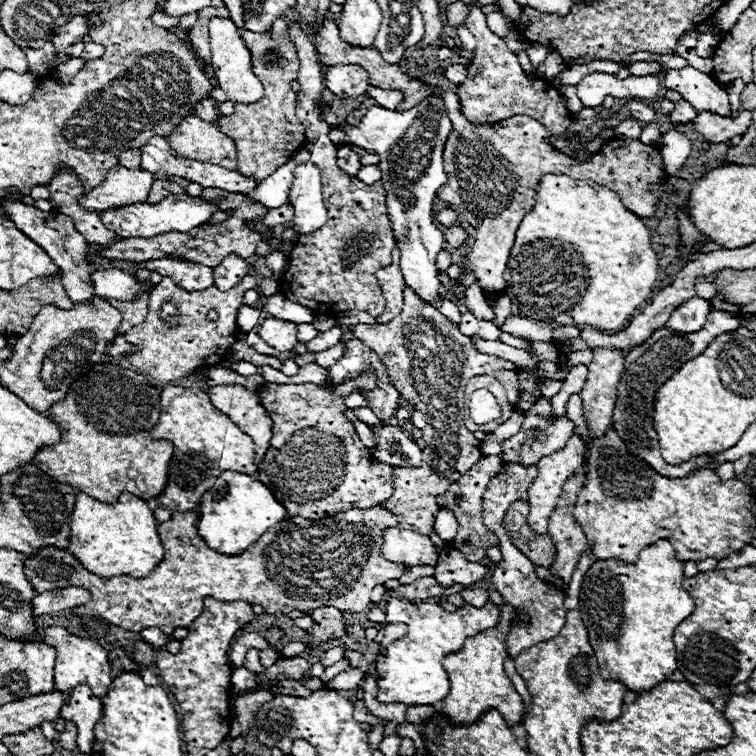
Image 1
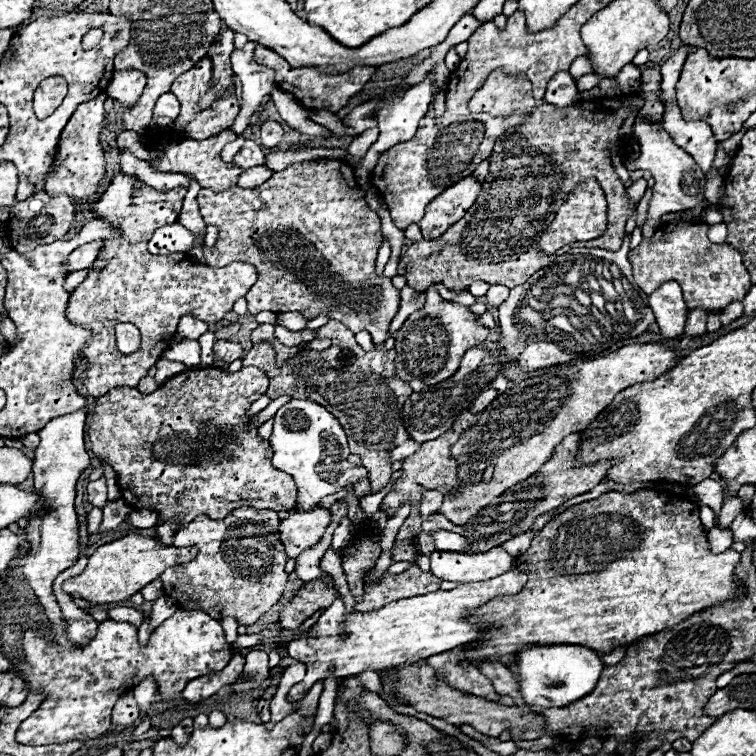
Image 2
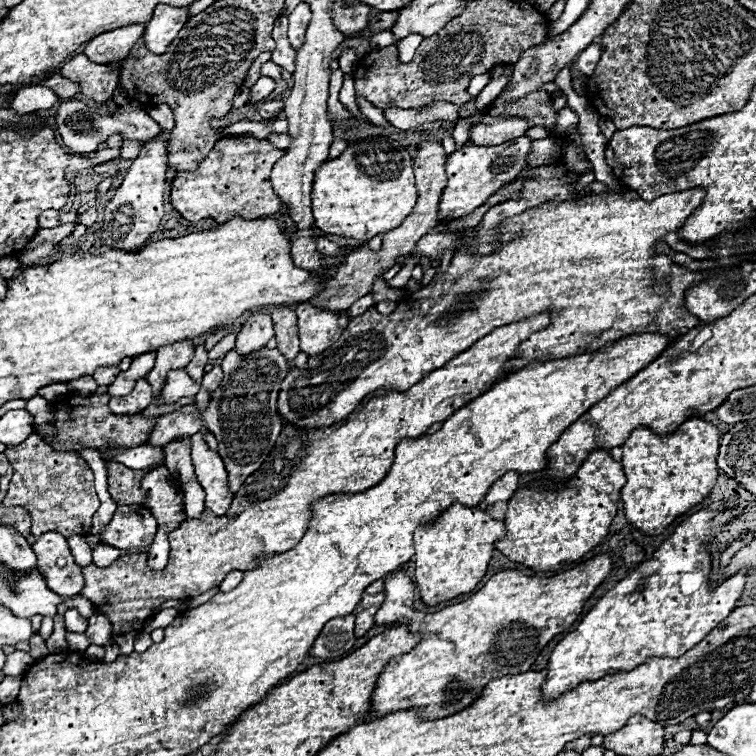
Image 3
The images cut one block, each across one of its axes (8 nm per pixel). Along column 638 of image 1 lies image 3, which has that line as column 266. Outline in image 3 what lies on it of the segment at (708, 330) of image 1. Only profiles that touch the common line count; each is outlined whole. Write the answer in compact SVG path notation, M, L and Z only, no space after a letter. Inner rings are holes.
M262 348L254 354L236 354L230 350L222 358L224 378L220 386L212 392L204 412L198 412L196 404L182 406L176 412L156 418L154 430L146 440L148 446L166 446L174 438L188 438L200 428L208 428L218 440L218 452L228 470L228 484L232 492L238 492L244 480L254 474L268 458L274 442L282 430L282 420L276 410L276 398L280 392L280 382L286 378L290 366L278 348Z

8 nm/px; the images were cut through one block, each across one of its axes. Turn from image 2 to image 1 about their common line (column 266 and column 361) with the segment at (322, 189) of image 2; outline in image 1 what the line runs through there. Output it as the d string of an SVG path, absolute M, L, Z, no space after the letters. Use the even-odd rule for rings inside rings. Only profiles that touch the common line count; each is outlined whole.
M294 20L290 24L290 38L296 44L300 60L300 92L296 94L296 114L306 126L304 146L310 152L310 160L320 166L322 172L322 194L324 206L328 210L328 222L310 234L298 236L298 242L290 252L288 266L280 276L280 292L288 300L310 308L314 314L364 310L368 314L380 316L384 312L384 296L374 272L392 262L390 252L394 248L394 236L386 214L384 188L380 182L368 186L356 176L344 174L336 166L338 148L330 142L330 126L320 118L322 110L316 106L316 100L322 100L324 90L324 72L316 58L316 46L304 28ZM326 304L342 304L346 308L326 308Z

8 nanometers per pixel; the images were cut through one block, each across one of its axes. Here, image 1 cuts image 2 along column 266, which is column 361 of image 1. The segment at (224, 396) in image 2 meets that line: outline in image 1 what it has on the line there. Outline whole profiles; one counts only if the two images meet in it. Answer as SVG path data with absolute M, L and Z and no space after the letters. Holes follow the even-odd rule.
M368 372L364 378L346 382L344 386L336 384L334 390L316 384L272 382L266 382L258 390L264 408L268 408L274 420L270 446L278 452L266 452L258 464L256 476L276 494L276 500L288 510L288 516L322 520L348 508L372 508L392 496L392 468L370 464L368 448L360 442L354 426L342 416L346 408L342 396L360 392L362 388L372 390L372 386L376 386L376 376Z

